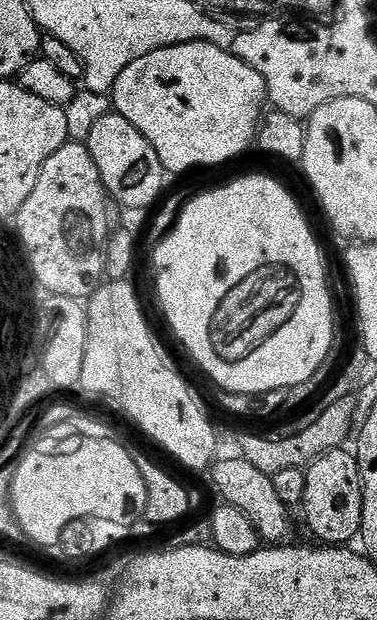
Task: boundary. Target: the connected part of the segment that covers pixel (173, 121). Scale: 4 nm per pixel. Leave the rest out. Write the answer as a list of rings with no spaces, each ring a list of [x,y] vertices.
[[[184,42],[139,56],[135,64],[127,64],[111,91],[112,109],[121,114],[155,148],[155,156],[170,174],[185,174],[196,166],[221,166],[237,158],[248,146],[254,145],[263,115],[267,110],[267,95],[263,76],[229,50],[210,42]]]

